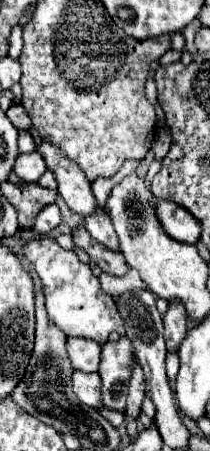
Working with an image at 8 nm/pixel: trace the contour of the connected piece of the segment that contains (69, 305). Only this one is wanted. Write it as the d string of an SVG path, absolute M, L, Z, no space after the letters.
M53 237L29 239L23 245L25 259L35 267L45 293L45 305L49 319L67 335L67 337L83 337L93 339L97 343L105 343L113 333L123 335L123 319L117 313L113 297L101 291L99 279L93 275L91 267L81 263L73 251L59 247Z

